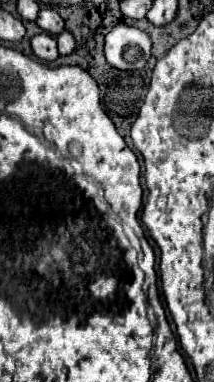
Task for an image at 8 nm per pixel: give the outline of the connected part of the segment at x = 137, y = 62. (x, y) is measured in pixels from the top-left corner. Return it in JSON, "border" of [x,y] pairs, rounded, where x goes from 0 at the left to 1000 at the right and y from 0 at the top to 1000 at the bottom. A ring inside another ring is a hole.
{"border":[[[551,63],[495,89],[495,157],[551,183],[654,183],[701,152],[701,94],[626,68]]]}

